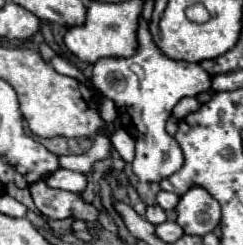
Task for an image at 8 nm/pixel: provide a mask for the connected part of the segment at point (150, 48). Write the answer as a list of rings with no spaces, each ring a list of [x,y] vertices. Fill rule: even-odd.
[[[139,21],[139,49],[137,55],[129,59],[99,59],[93,67],[91,85],[107,99],[117,105],[117,111],[123,119],[123,129],[135,139],[137,155],[133,161],[133,173],[139,181],[159,183],[171,173],[179,171],[183,165],[183,153],[179,143],[165,131],[165,121],[171,117],[173,107],[183,97],[195,97],[201,91],[211,89],[211,75],[201,69],[199,63],[167,59],[167,55],[155,45],[147,23]],[[131,65],[143,69],[143,77],[131,71]]]

